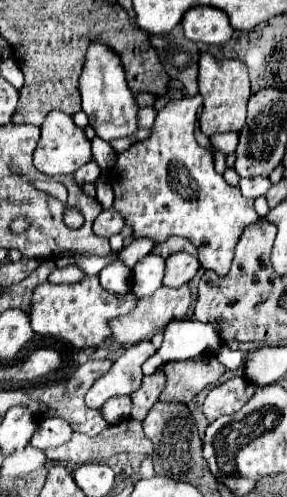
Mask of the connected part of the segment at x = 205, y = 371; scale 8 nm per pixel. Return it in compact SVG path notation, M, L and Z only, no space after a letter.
M202 354L200 358L192 358L188 362L164 364L162 372L166 376L166 386L160 400L188 404L208 384L218 384L226 368L216 358Z

